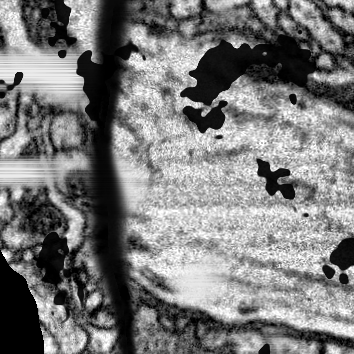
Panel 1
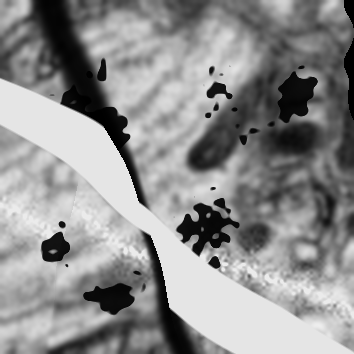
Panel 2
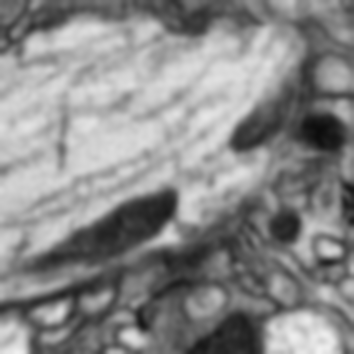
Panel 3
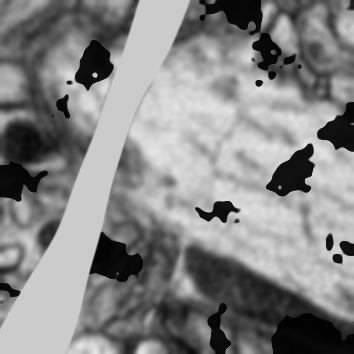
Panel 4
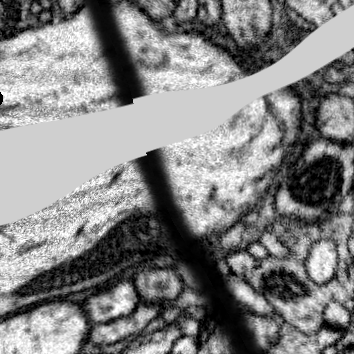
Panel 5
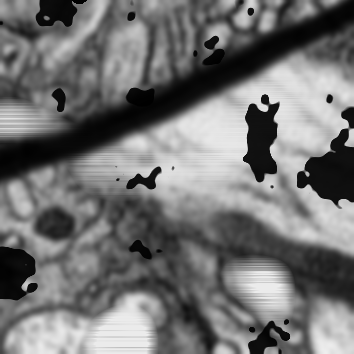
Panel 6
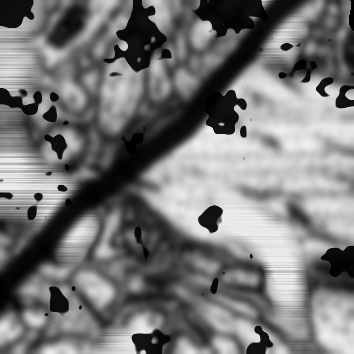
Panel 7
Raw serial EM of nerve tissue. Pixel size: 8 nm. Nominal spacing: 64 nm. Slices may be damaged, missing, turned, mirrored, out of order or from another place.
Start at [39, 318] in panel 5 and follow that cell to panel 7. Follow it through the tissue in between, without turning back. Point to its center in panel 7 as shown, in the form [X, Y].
[343, 323]

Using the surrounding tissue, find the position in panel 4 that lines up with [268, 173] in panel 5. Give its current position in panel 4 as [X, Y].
[84, 137]

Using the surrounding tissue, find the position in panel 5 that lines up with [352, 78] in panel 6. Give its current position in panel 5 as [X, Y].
[35, 42]

